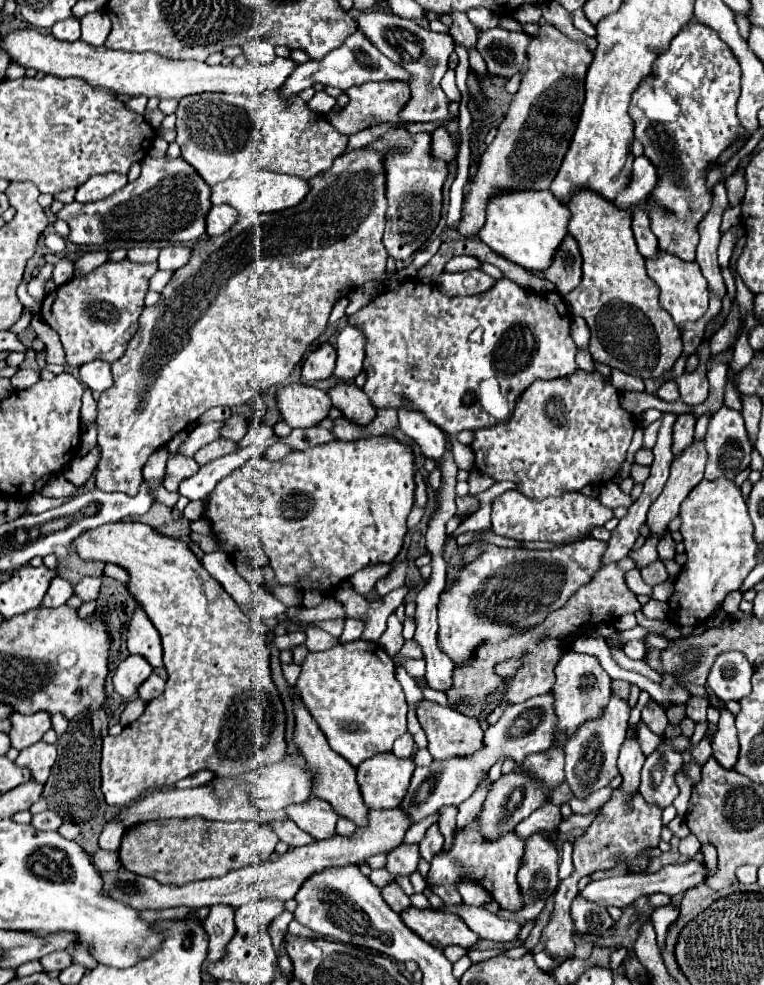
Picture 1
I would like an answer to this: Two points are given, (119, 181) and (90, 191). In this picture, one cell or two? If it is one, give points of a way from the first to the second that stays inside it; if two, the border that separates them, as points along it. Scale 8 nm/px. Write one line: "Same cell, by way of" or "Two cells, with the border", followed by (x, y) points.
Same cell, by way of (103, 184)

